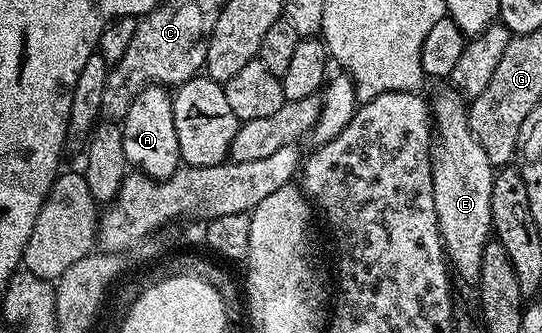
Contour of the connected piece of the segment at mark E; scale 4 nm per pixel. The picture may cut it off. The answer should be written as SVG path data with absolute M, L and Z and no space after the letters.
M445 89L432 99L432 201L438 218L438 232L442 235L442 250L453 274L470 285L477 284L480 277L480 257L484 257L484 245L492 238L492 185L496 167L490 163L488 154L474 138L469 127L468 103L453 89Z

